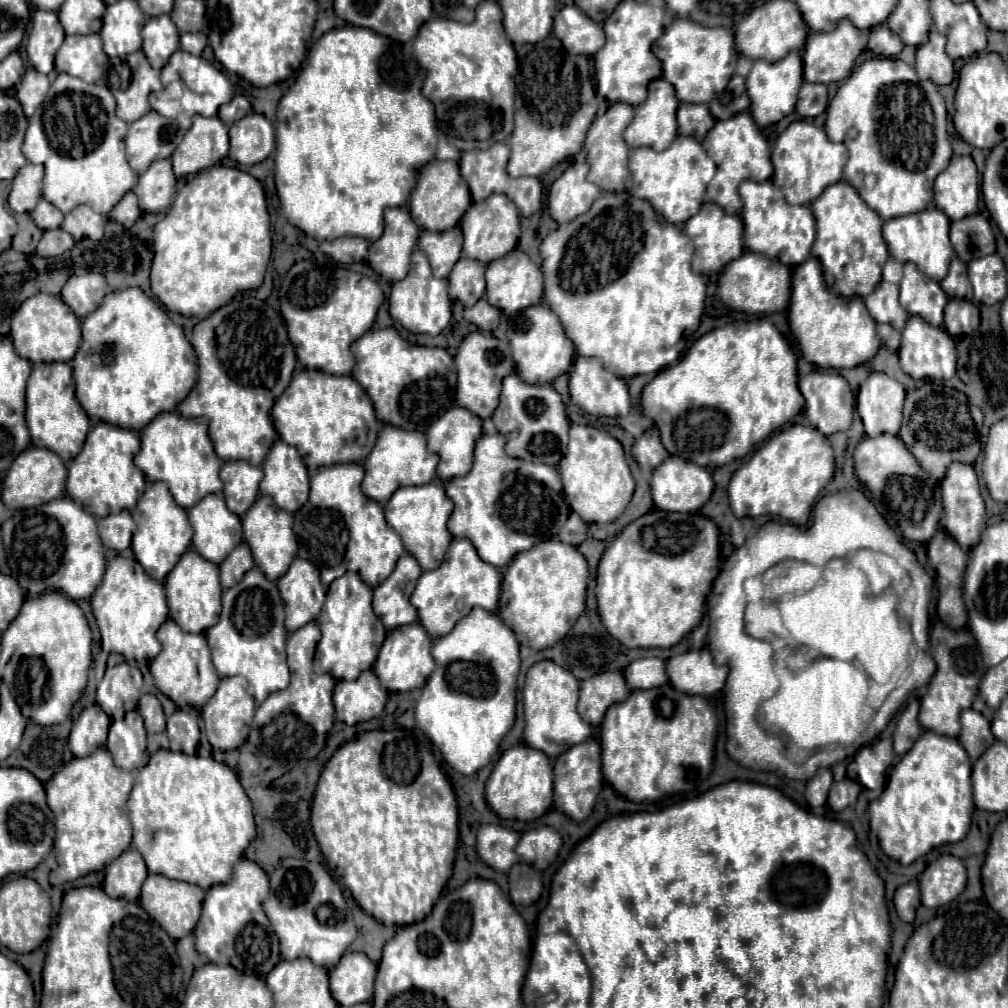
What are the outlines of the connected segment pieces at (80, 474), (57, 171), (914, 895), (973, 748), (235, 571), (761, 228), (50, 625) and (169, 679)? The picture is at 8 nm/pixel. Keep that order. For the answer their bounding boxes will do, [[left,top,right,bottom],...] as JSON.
[[67,423,145,517],[23,73,137,215],[893,881,919,923],[959,709,995,761],[219,543,253,589],[739,179,815,267],[1,591,91,725],[151,619,219,709]]

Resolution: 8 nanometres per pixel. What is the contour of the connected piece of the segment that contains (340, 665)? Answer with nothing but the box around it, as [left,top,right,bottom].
[315,573,385,679]

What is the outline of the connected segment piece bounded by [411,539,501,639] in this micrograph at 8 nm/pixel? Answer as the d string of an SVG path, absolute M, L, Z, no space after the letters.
M453 539L445 555L445 561L437 569L425 571L417 579L415 591L411 595L411 603L417 609L419 623L433 639L437 639L449 633L449 629L453 629L453 625L459 619L467 617L473 607L495 611L499 601L499 587L501 587L501 573L493 565L477 557L473 543L469 539Z

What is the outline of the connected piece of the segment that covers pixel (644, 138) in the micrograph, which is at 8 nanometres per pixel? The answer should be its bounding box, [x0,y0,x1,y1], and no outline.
[623,79,679,151]

